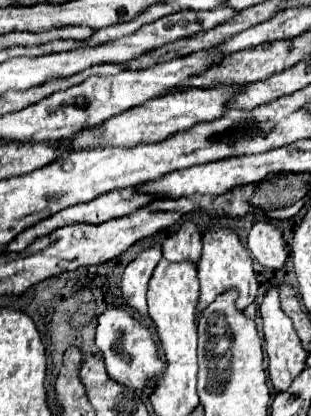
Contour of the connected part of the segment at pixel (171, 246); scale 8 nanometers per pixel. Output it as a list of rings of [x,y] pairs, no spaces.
[[[186,220],[174,234],[170,234],[166,238],[166,242],[162,244],[162,252],[164,258],[170,262],[182,262],[182,260],[192,260],[198,262],[200,260],[200,250],[202,250],[202,242],[200,242],[200,230],[196,226],[196,222]]]

